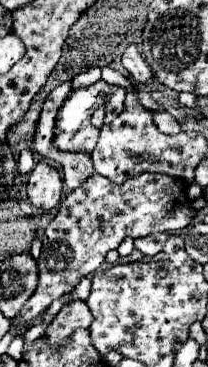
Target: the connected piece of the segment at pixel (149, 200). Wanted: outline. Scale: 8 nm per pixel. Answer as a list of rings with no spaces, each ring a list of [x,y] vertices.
[[[142,173],[122,185],[114,185],[102,175],[92,175],[86,183],[66,195],[58,205],[58,213],[46,227],[42,253],[38,257],[38,287],[20,311],[20,333],[24,333],[26,325],[50,307],[54,299],[74,291],[82,277],[94,273],[102,265],[106,253],[116,249],[124,237],[136,239],[186,227],[192,219],[192,211],[186,190],[182,189],[184,183],[177,177]]]

